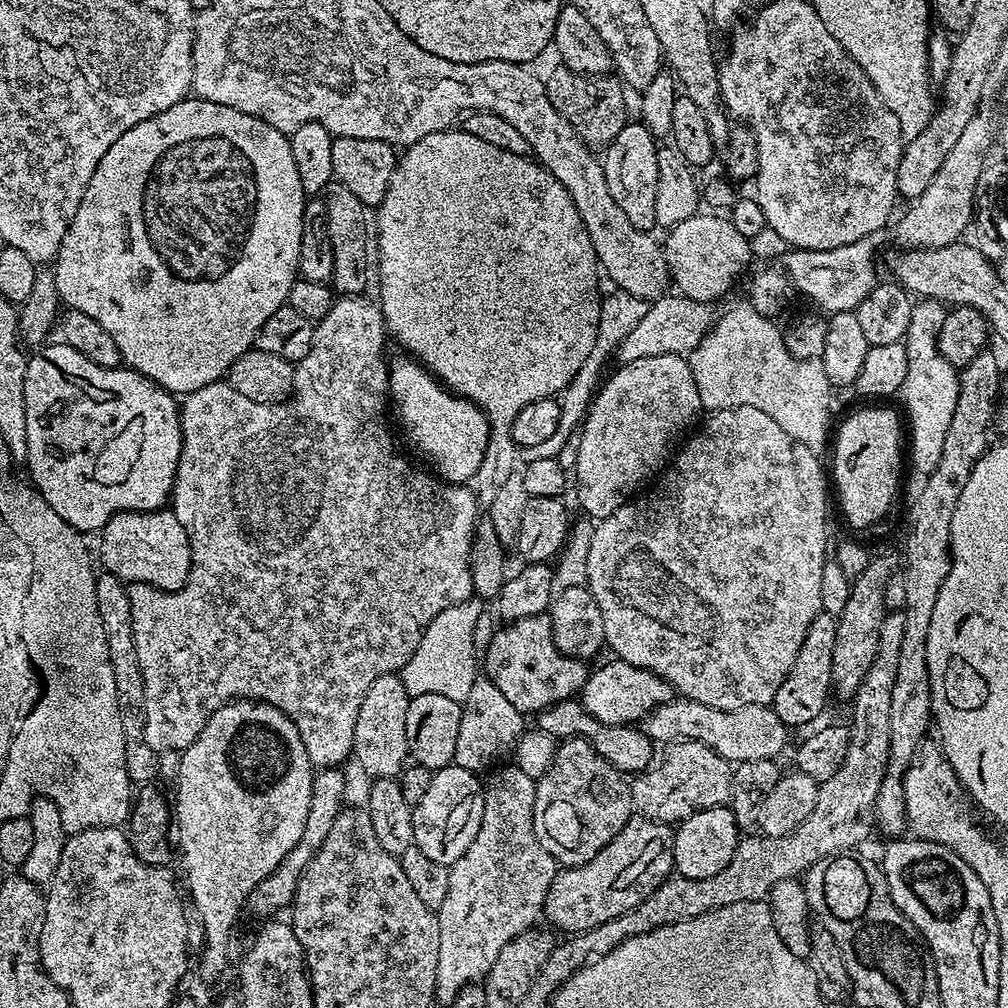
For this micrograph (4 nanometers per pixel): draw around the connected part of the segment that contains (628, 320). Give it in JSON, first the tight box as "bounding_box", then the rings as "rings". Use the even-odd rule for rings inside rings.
{"bounding_box":[517,289,647,465],"rings":[[[613,289],[612,293],[608,293],[601,299],[598,318],[598,334],[595,335],[595,342],[589,357],[585,362],[582,362],[581,370],[571,379],[568,384],[564,385],[563,390],[556,398],[560,408],[560,415],[558,419],[558,427],[546,442],[539,443],[539,445],[528,446],[517,449],[517,461],[521,465],[536,462],[543,458],[558,458],[562,447],[566,444],[566,439],[570,438],[570,434],[577,431],[579,426],[583,423],[587,415],[588,408],[592,403],[592,398],[595,396],[599,386],[602,382],[602,368],[604,362],[611,359],[611,352],[615,351],[620,340],[630,334],[633,326],[640,321],[644,316],[647,303],[638,299],[634,295],[630,295],[620,289]]]}

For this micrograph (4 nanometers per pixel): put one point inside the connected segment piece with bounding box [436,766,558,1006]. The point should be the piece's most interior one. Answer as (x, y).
(497, 890)

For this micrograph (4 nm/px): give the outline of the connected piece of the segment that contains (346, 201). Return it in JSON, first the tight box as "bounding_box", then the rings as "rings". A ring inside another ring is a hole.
{"bounding_box":[322,182,370,296],"rings":[[[335,182],[322,193],[326,206],[326,230],[330,254],[334,254],[331,287],[340,296],[358,296],[368,284],[368,252],[370,256],[370,210],[346,186]]]}

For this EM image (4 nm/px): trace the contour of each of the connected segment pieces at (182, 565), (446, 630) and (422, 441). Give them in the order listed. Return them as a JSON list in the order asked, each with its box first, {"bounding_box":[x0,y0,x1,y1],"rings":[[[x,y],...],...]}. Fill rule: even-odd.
[{"bounding_box":[99,510,192,592],"rings":[[[170,510],[119,512],[99,533],[103,571],[113,572],[125,585],[149,584],[163,592],[183,588],[192,565],[192,547],[186,526]]]},{"bounding_box":[402,598,484,701],"rings":[[[469,598],[442,610],[434,622],[422,634],[418,650],[406,662],[402,670],[402,679],[408,695],[443,694],[445,698],[464,701],[478,677],[478,648],[476,652],[476,623],[480,620],[484,608],[481,601]]]},{"bounding_box":[388,354,488,484],"rings":[[[400,354],[396,361],[393,359],[388,365],[388,395],[391,415],[394,420],[396,415],[405,438],[424,455],[423,463],[430,464],[428,466],[435,475],[448,483],[463,484],[475,477],[488,441],[488,420],[480,407],[449,392],[423,364],[404,354]]]}]

